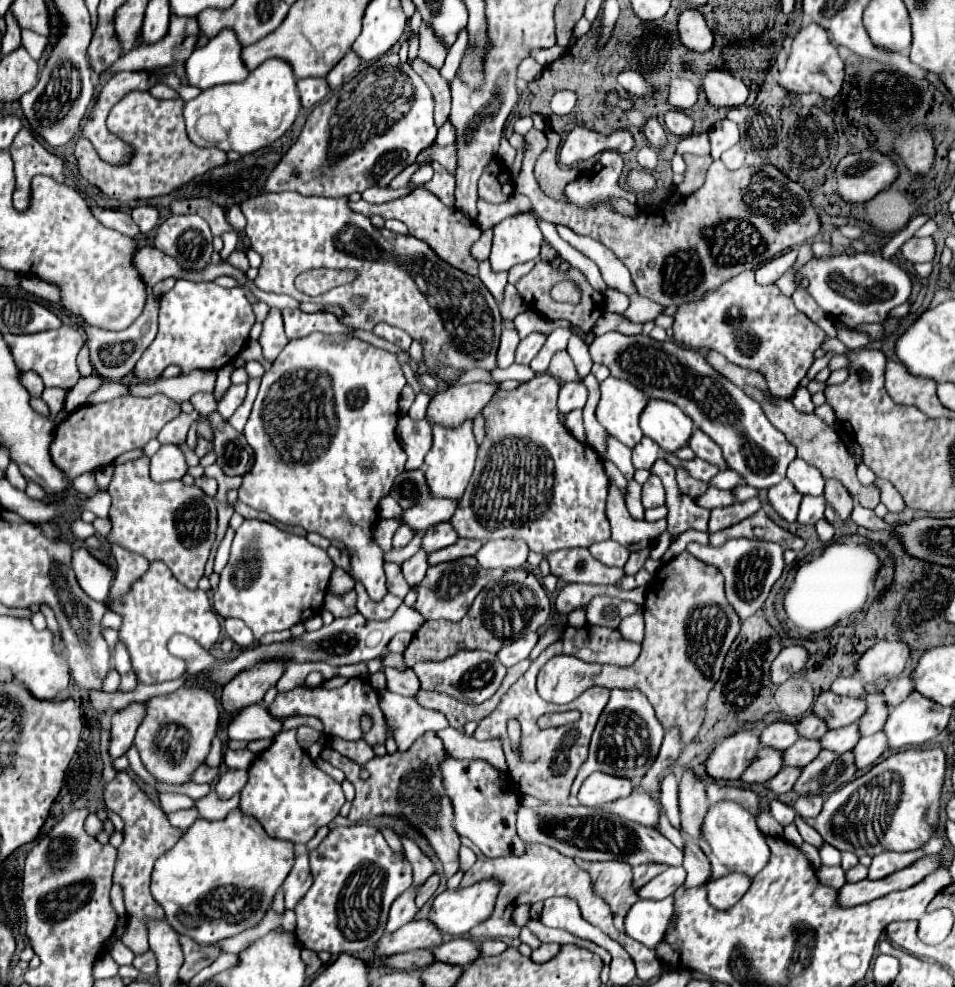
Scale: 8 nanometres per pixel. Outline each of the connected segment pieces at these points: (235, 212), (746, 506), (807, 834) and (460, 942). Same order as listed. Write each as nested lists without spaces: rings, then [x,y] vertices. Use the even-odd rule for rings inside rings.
[[[230,207],[226,211],[226,221],[234,227],[234,229],[244,229],[244,215],[240,211],[240,207]]]
[[[758,497],[746,499],[742,503],[732,503],[732,507],[712,509],[710,511],[710,531],[720,531],[720,529],[726,529],[730,525],[736,525],[742,519],[754,515],[758,509],[760,509]]]
[[[796,817],[796,821],[794,821],[796,825],[798,825],[798,831],[800,831],[800,835],[802,835],[802,839],[806,841],[806,843],[810,843],[810,845],[814,845],[816,849],[820,849],[822,845],[824,845],[824,839],[810,827],[810,825],[806,825],[806,821],[804,819],[800,819],[800,817]]]
[[[456,937],[452,941],[446,941],[432,951],[434,951],[438,961],[454,963],[454,965],[470,965],[480,957],[480,947],[474,941],[460,939],[460,937]]]

